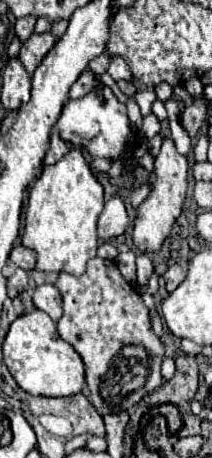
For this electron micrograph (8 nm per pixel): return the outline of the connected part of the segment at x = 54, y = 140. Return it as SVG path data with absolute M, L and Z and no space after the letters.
M52 130L52 134L50 134L50 150L48 150L46 158L44 158L44 166L52 166L52 164L56 164L60 158L66 156L66 152L68 152L66 142L58 136L56 130Z

